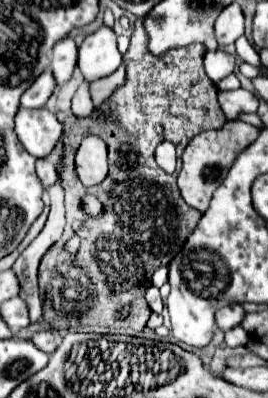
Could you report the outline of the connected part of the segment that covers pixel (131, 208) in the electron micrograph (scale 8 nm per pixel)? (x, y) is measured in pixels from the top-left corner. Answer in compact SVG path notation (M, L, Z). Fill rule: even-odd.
M137 19L131 35L131 47L125 53L125 87L113 93L113 99L103 103L89 119L69 115L63 121L63 187L67 229L39 263L43 319L53 329L101 325L123 329L129 327L137 333L143 331L151 315L151 309L145 301L145 289L151 285L151 275L161 265L169 265L203 215L183 201L177 189L179 171L169 175L159 169L153 151L157 143L169 139L177 145L177 155L181 157L189 139L205 129L219 129L227 121L217 103L217 87L213 81L209 81L203 69L205 47L189 45L155 59L147 53L145 43L147 35L141 27L141 19ZM85 135L99 135L109 147L109 177L101 183L101 203L105 205L105 215L101 219L91 219L81 211L81 195L85 187L75 173L73 157ZM151 193L165 195L165 201L151 203ZM75 219L83 223L81 249L77 255L69 255L63 245Z

